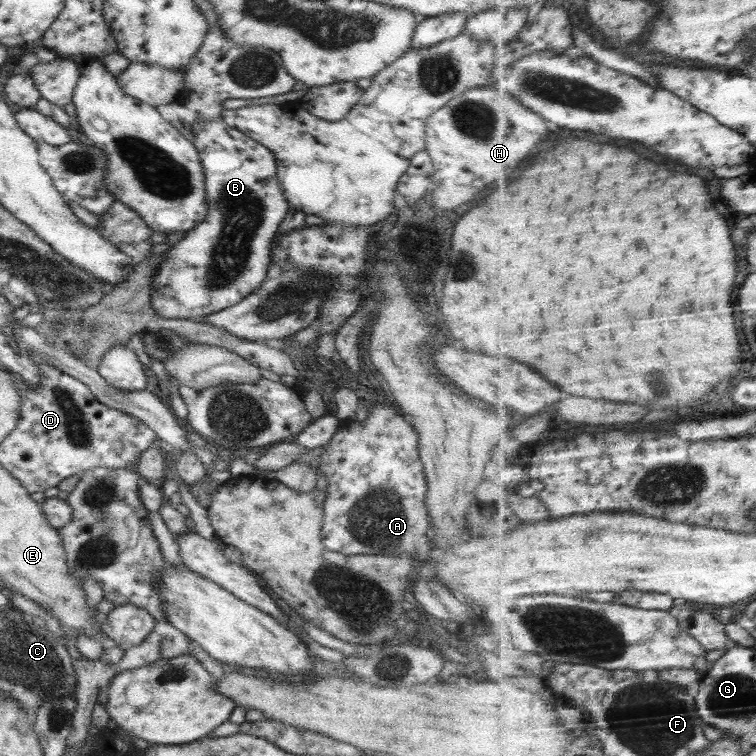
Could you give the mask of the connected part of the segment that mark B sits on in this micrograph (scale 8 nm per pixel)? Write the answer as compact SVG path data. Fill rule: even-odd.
M198 120L191 127L189 138L199 152L203 168L207 212L203 222L194 225L168 254L163 254L150 296L153 311L160 318L199 320L242 301L266 280L273 240L291 208L276 179L275 156L263 144L228 126L223 120Z

